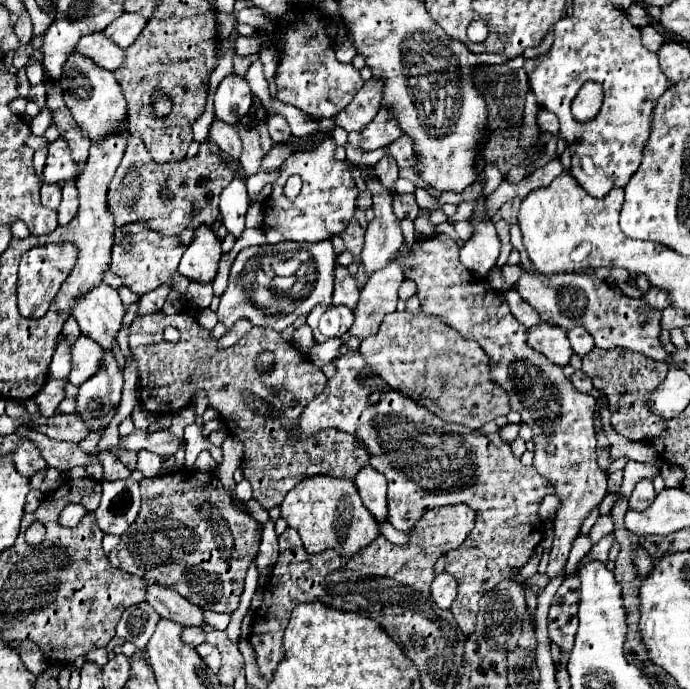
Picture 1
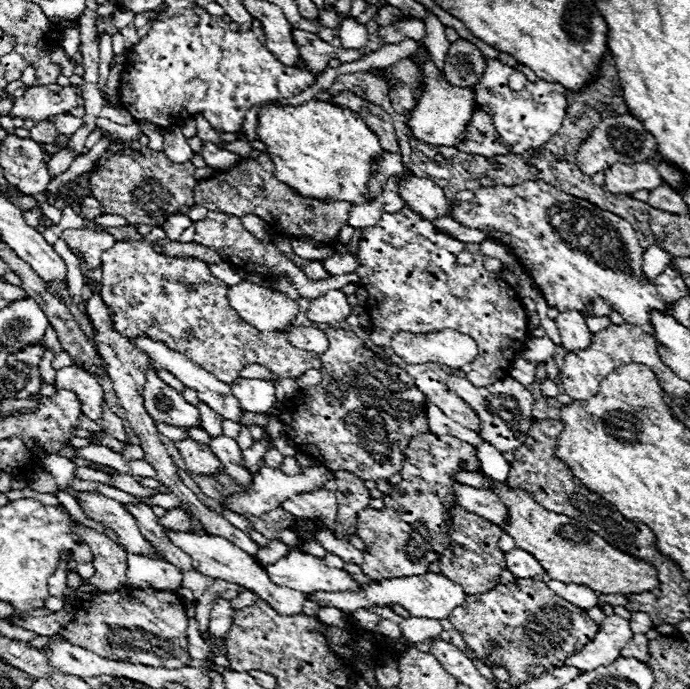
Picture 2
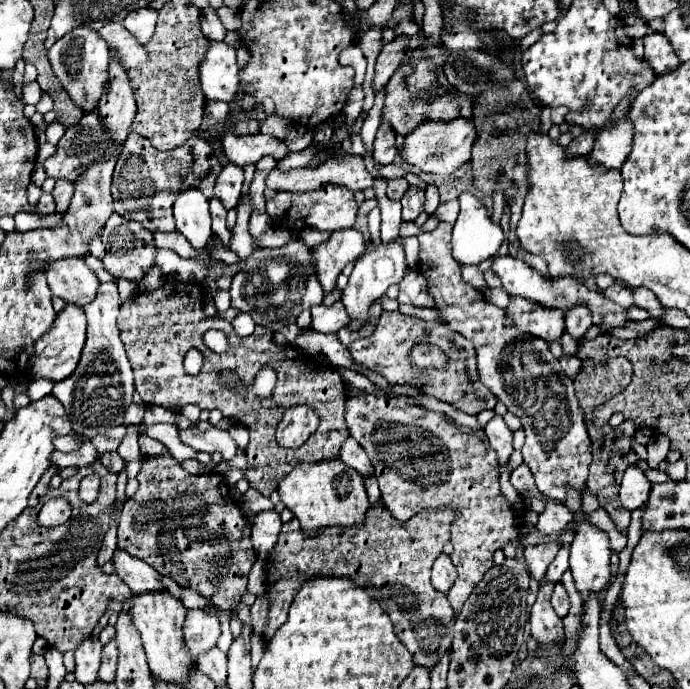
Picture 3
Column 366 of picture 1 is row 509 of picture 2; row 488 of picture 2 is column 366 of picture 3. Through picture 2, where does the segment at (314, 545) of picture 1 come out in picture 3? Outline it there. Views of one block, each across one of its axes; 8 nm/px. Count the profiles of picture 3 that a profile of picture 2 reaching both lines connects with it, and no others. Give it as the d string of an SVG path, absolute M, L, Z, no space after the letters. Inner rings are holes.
M342 460L298 464L294 472L290 472L290 476L280 482L278 494L294 518L298 518L300 528L306 536L318 536L318 532L326 526L362 526L370 508L362 476L344 466Z

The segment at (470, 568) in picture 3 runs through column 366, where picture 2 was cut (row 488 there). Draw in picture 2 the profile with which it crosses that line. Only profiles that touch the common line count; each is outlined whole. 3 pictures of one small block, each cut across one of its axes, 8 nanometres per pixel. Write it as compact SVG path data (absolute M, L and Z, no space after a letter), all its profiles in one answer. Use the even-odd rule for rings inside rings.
M432 432L414 436L406 448L406 460L400 470L402 482L396 484L396 488L384 496L386 508L384 510L374 510L366 508L364 512L358 514L356 530L360 540L366 544L368 554L364 554L364 564L362 570L368 578L372 580L390 580L390 578L402 578L402 576L418 576L428 572L428 564L440 558L444 548L448 546L450 538L450 508L458 504L454 496L452 484L454 472L478 472L480 462L476 458L476 448L472 444L464 444L462 440L456 440L452 436L436 436Z

